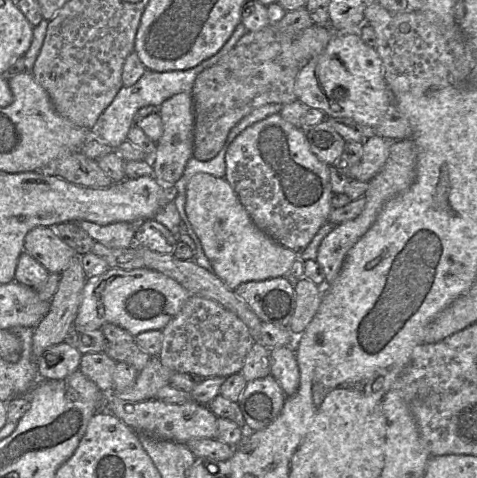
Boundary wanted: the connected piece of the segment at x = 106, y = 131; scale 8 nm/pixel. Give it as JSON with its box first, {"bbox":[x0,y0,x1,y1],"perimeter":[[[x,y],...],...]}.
{"bbox":[91,23,247,149],"perimeter":[[[239,23],[231,37],[215,55],[193,68],[163,72],[147,69],[135,84],[120,88],[110,105],[99,116],[91,133],[115,149],[127,140],[129,129],[134,124],[134,116],[140,108],[148,105],[159,107],[165,100],[175,94],[182,92],[190,93],[198,74],[204,69],[216,64],[247,32],[246,27],[242,23]]]}

